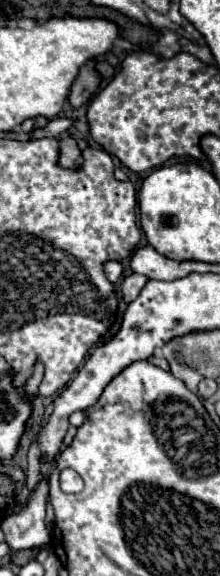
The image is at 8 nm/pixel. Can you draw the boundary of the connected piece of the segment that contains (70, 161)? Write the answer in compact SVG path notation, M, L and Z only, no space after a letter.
M68 136L68 138L60 138L60 148L62 148L62 154L60 154L60 166L76 168L76 166L82 162L80 148L78 148L78 144L76 144L70 136Z

